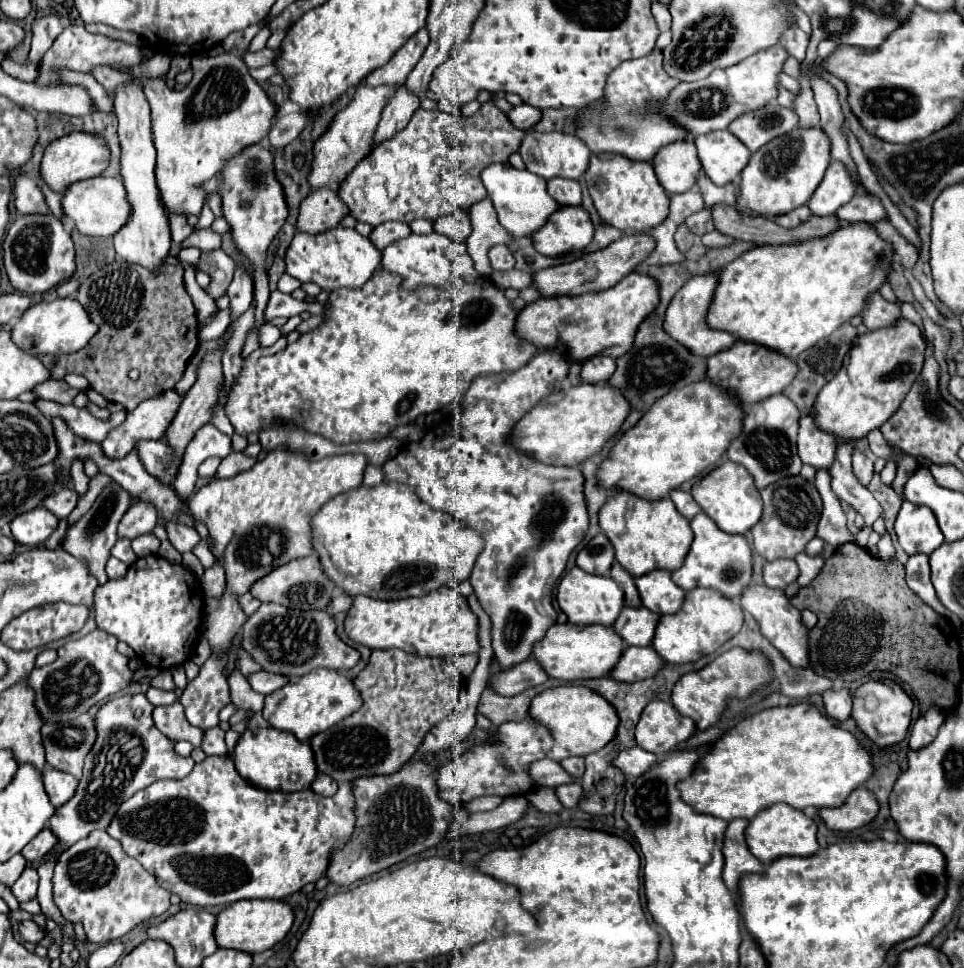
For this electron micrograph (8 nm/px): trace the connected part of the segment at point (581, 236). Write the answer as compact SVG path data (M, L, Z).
M561 206L531 238L539 254L561 256L573 250L583 250L593 238L593 224L587 210L581 206Z

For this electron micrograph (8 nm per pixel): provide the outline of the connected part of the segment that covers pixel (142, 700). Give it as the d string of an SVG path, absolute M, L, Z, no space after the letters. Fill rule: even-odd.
M127 694L105 702L97 712L97 740L85 758L79 788L49 820L51 830L63 848L85 838L91 830L105 830L115 816L115 810L137 790L147 788L155 780L179 780L189 776L195 766L193 758L183 758L173 752L173 742L157 730L151 718L153 708L155 706L145 694Z

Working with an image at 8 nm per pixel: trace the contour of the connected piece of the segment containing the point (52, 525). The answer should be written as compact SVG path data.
M35 508L31 512L25 512L17 516L11 522L11 532L17 542L27 546L39 546L45 542L59 526L59 518L53 512L47 512L47 508Z

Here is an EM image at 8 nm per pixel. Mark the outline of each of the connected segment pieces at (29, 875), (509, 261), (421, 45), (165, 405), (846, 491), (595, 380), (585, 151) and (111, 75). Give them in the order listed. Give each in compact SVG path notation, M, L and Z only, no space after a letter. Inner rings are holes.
M25 868L23 874L17 878L17 882L13 884L11 890L13 890L13 894L17 896L19 902L31 900L37 894L37 882L39 882L37 870L35 868Z
M499 244L499 246L495 246L495 248L489 250L489 260L491 260L493 270L511 270L515 266L513 254L503 244Z
M423 28L417 34L413 34L405 42L405 46L401 46L393 54L393 58L387 64L383 64L381 68L373 70L367 78L363 78L363 82L359 86L363 86L363 84L367 84L367 86L383 86L383 84L395 84L397 86L397 84L403 84L407 80L409 72L419 62L419 58L423 56L427 44L429 44L429 32Z
M167 390L155 398L143 400L135 410L127 412L121 426L113 428L101 442L107 456L127 456L135 448L135 440L161 440L169 422L181 404L181 396L175 390Z
M841 444L836 449L835 459L831 465L831 488L839 496L839 500L847 502L857 514L863 516L867 526L873 526L873 522L881 516L881 506L873 498L873 494L861 486L861 482L855 478L852 472L852 454L851 444Z
M593 356L583 362L581 378L587 384L601 384L607 382L607 376L615 372L615 360L609 356Z
M531 130L531 132L525 132L525 138L521 140L521 146L519 146L519 154L529 172L535 172L546 180L556 177L579 180L579 176L585 172L585 168L589 164L591 150L581 140L577 140L575 136L565 134L565 132Z
M108 66L93 68L93 70L91 70L91 76L93 76L93 78L95 78L104 87L112 101L115 98L115 90L118 85L134 80L130 74L125 74L112 68L109 69ZM113 82L117 82L117 86L115 86L115 88L111 88L111 84L113 84Z

